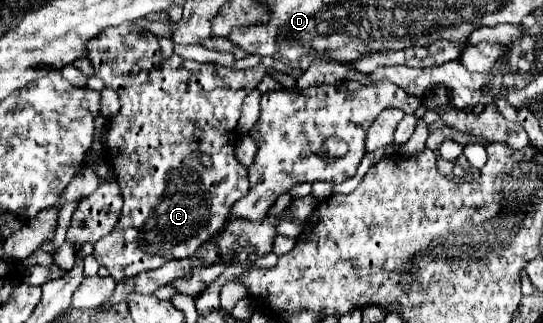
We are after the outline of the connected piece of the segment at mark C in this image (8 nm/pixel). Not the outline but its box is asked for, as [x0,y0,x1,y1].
[87,23,267,281]

